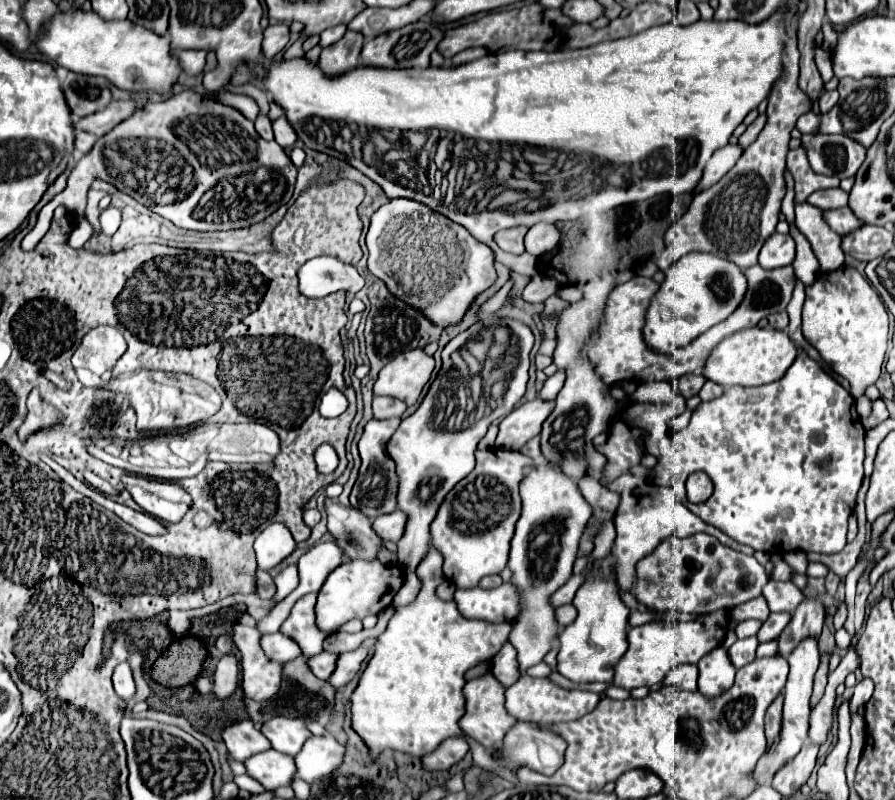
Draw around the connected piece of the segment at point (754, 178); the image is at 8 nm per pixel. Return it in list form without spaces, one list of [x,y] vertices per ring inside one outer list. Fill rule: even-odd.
[[[798,16],[790,24],[792,38],[786,42],[786,74],[776,82],[774,90],[768,98],[766,110],[766,126],[758,134],[756,142],[752,142],[736,166],[714,186],[708,190],[696,192],[686,214],[672,224],[666,232],[666,252],[664,258],[658,260],[658,268],[666,272],[672,262],[680,260],[690,252],[708,252],[728,262],[734,262],[742,270],[754,266],[758,262],[760,246],[768,236],[774,234],[780,204],[786,196],[786,154],[790,132],[796,126],[796,120],[812,110],[810,96],[798,86],[798,48],[796,48],[796,22]]]

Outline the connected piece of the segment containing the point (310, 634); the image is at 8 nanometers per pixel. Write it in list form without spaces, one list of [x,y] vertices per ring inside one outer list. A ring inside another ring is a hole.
[[[306,594],[302,596],[288,620],[282,624],[280,632],[290,636],[292,640],[298,642],[298,646],[302,646],[302,654],[304,656],[316,656],[322,652],[322,642],[326,640],[326,632],[322,632],[318,626],[316,626],[316,614],[314,614],[314,606],[316,606],[316,598],[318,594]]]

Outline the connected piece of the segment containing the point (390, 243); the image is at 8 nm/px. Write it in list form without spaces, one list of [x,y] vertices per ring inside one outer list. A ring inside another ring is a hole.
[[[392,198],[388,204],[380,206],[372,214],[372,224],[366,234],[366,242],[370,252],[368,270],[380,280],[384,280],[388,290],[396,292],[398,298],[406,300],[410,306],[422,310],[424,314],[430,314],[430,320],[438,326],[450,326],[458,322],[468,310],[472,298],[492,286],[492,282],[496,280],[494,254],[486,244],[478,242],[464,226],[410,198]]]

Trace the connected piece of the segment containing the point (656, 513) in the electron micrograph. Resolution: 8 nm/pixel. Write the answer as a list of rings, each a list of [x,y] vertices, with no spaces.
[[[644,484],[634,488],[630,494],[626,494],[620,500],[620,506],[616,510],[614,516],[614,526],[616,526],[616,542],[612,552],[616,554],[616,562],[618,562],[618,582],[622,586],[622,592],[630,592],[636,584],[636,564],[638,560],[642,560],[644,556],[648,556],[662,540],[676,536],[676,538],[688,538],[696,532],[704,532],[710,534],[714,538],[718,538],[724,546],[730,546],[732,550],[738,550],[742,554],[754,554],[754,550],[750,546],[742,546],[738,542],[734,542],[732,538],[726,538],[726,534],[722,534],[720,530],[716,530],[714,526],[702,522],[696,514],[692,514],[674,494],[674,490],[670,490],[668,486],[656,486],[656,484]]]

